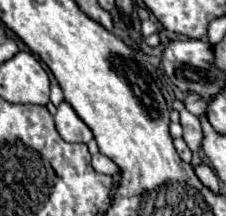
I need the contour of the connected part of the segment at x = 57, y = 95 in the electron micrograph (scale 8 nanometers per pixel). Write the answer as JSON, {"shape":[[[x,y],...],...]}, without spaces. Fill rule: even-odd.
{"shape":[[[38,58],[38,60],[40,61],[42,67],[45,69],[45,71],[47,72],[47,74],[49,76],[49,80],[50,80],[50,96],[49,96],[49,98],[50,98],[50,101],[57,107],[64,100],[63,91],[62,91],[61,87],[59,86],[57,80],[55,79],[54,75],[52,74],[52,72],[45,65],[45,63],[40,58]]]}

